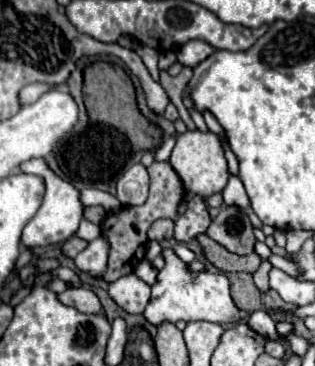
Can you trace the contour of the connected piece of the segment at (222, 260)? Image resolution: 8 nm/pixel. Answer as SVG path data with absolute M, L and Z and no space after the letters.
M200 233L196 235L196 241L202 247L202 253L206 255L206 259L220 271L246 271L246 273L254 273L262 259L256 253L250 255L232 255L230 251L226 251L220 243L212 241L208 235Z

